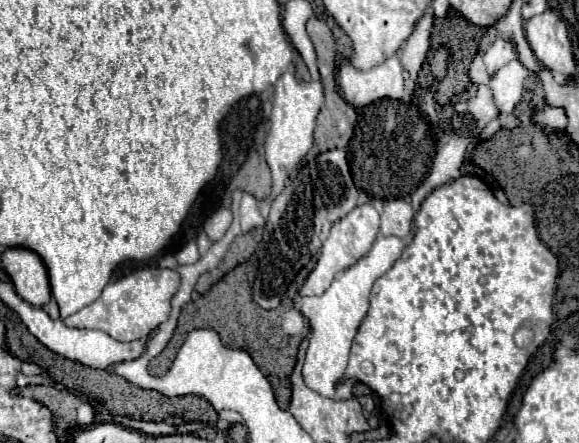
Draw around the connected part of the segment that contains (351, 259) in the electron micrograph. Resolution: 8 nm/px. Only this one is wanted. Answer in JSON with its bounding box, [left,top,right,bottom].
[299,204,379,296]

